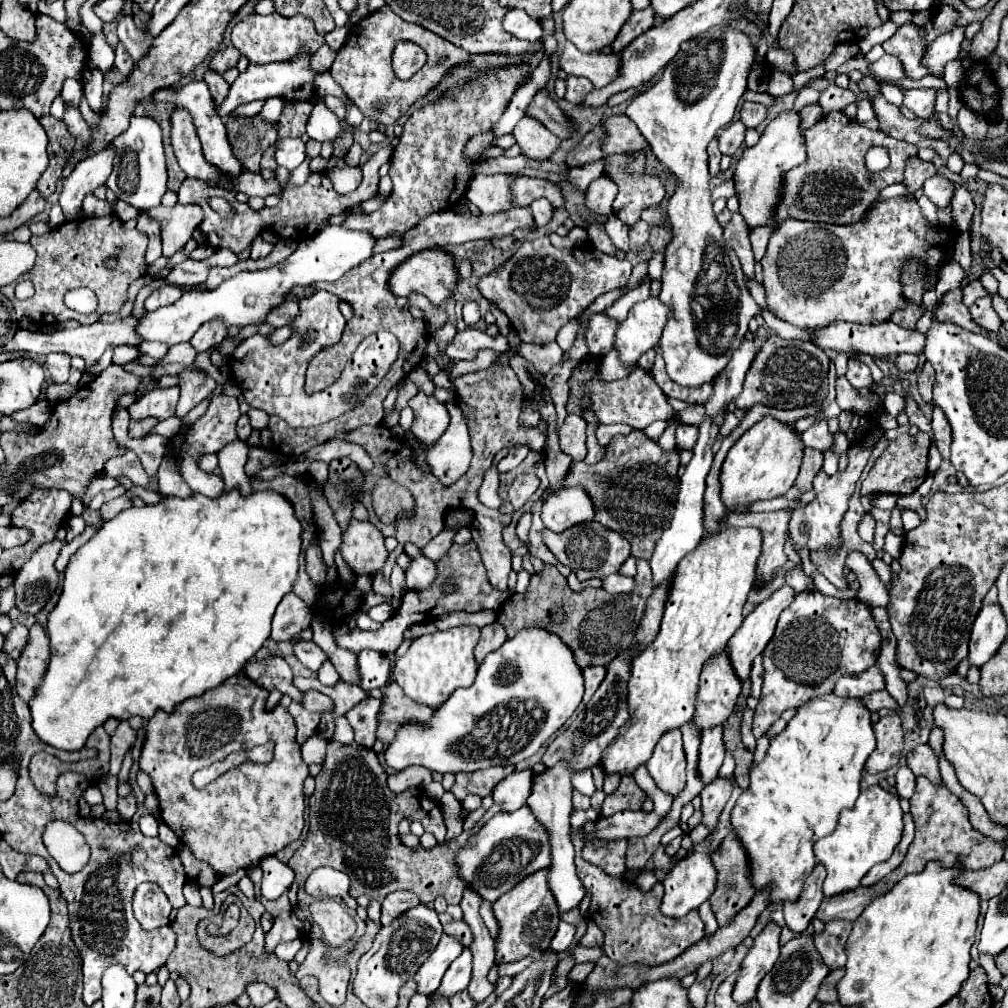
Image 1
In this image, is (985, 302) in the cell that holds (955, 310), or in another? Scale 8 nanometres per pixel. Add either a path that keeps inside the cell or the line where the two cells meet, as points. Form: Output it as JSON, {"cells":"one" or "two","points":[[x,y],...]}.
{"cells":"two","points":[[969,308],[969,312],[972,316],[972,319],[982,329],[984,329],[985,332],[997,334]]}

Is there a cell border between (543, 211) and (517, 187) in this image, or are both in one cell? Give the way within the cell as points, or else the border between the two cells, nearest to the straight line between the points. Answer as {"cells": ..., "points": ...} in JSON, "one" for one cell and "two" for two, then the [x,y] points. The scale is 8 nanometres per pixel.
{"cells":"two","points":[[530,206],[534,201],[537,201],[541,198],[545,198],[545,200],[550,201],[550,203],[555,208]]}

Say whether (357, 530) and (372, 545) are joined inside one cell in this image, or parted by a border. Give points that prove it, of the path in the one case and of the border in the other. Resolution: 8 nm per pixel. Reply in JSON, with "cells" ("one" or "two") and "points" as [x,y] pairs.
{"cells":"one","points":[[362,540]]}

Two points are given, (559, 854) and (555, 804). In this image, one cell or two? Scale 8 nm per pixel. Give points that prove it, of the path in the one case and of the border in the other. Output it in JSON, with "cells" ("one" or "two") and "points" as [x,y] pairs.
{"cells":"one","points":[[558,829]]}

